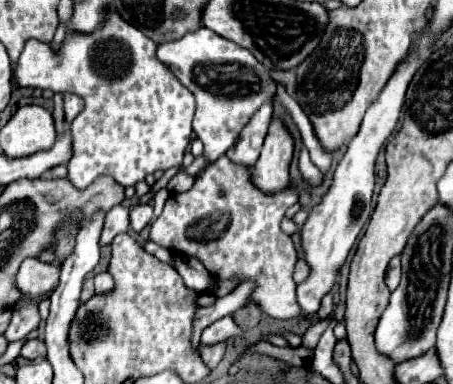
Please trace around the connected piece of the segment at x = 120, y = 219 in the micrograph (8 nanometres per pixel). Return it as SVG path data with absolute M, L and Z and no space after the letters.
M115 206L105 216L105 228L101 234L101 246L107 246L113 242L113 238L121 232L127 232L129 228L129 210L125 206Z

